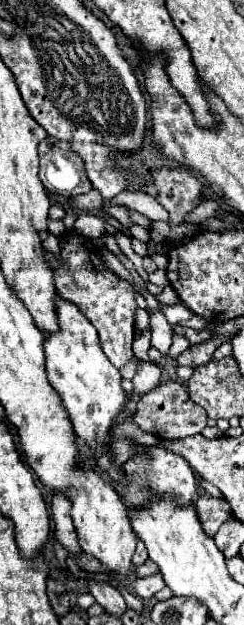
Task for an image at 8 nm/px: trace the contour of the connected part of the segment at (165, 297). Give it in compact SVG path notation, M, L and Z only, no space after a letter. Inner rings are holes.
M172 285L164 287L164 289L162 289L162 293L160 293L160 295L156 295L156 299L158 299L160 307L164 307L164 305L176 305L176 303L180 303L180 299L178 299L176 291L172 289Z

